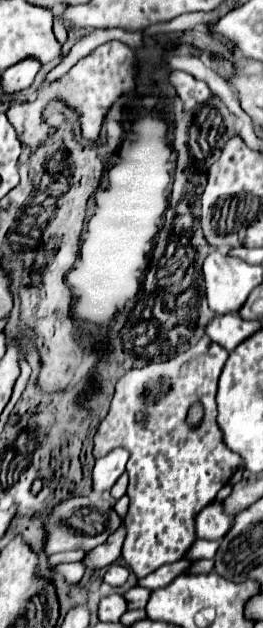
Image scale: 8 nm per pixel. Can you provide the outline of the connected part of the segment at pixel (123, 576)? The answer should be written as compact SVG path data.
M113 563L113 565L107 569L107 573L103 575L103 581L109 583L111 587L119 587L119 585L123 585L123 583L127 581L127 575L129 575L129 569L127 569L125 565Z

